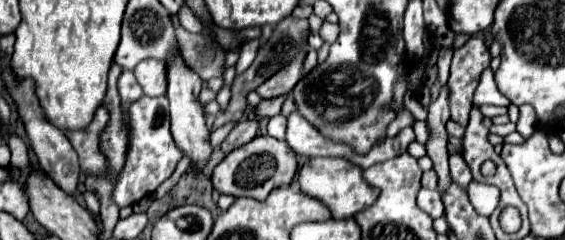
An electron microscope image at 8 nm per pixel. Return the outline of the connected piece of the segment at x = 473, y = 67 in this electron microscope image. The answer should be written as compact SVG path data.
M471 37L463 47L455 49L451 61L451 75L447 81L449 87L449 107L451 119L467 127L469 113L473 107L475 83L479 83L479 71L489 67L489 51L479 37Z

